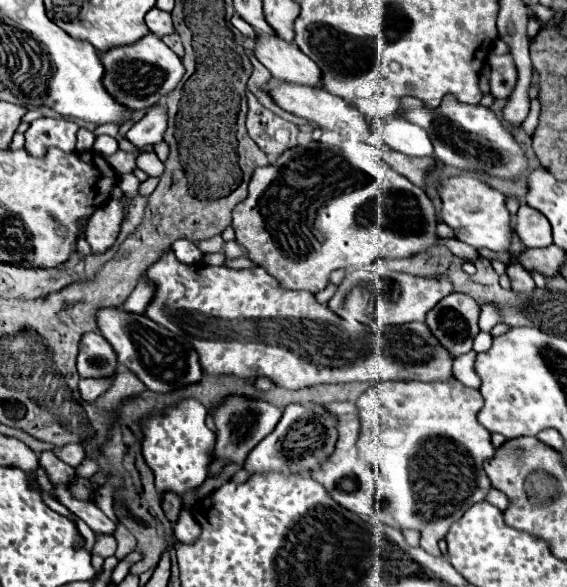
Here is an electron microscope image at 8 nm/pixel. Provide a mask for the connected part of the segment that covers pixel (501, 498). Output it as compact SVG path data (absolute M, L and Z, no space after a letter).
M492 488L490 492L488 492L488 496L486 496L486 502L490 502L492 506L496 506L498 510L506 510L506 506L508 506L508 498L500 492L500 490L496 490L496 488Z

